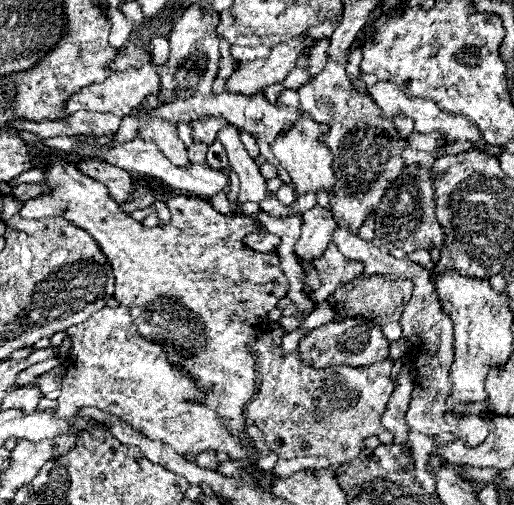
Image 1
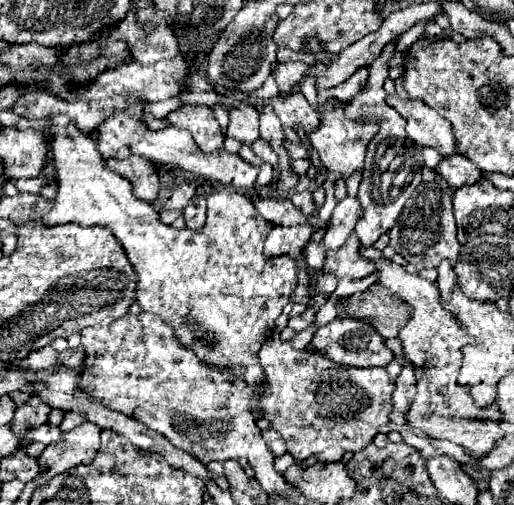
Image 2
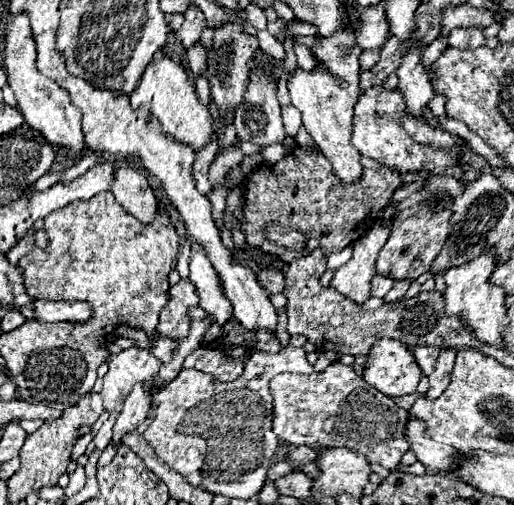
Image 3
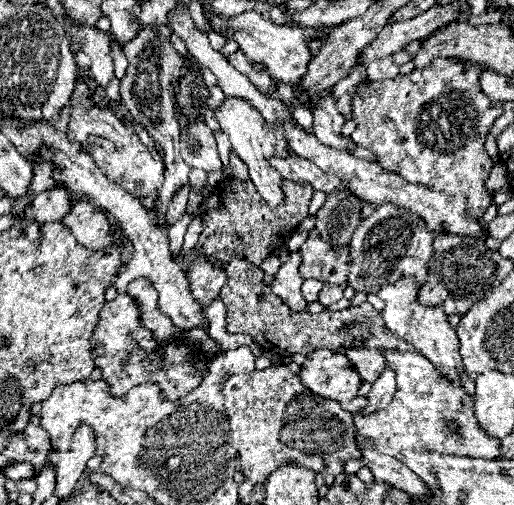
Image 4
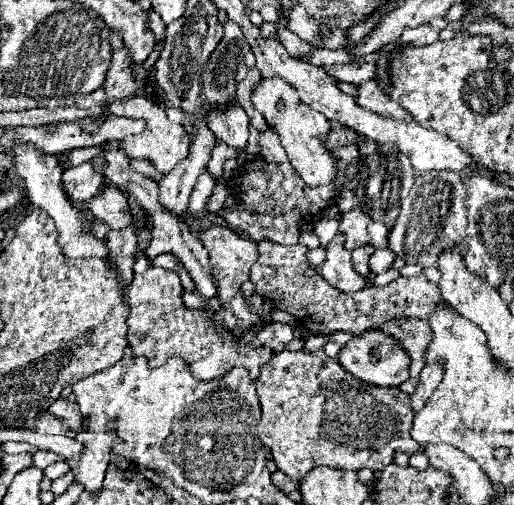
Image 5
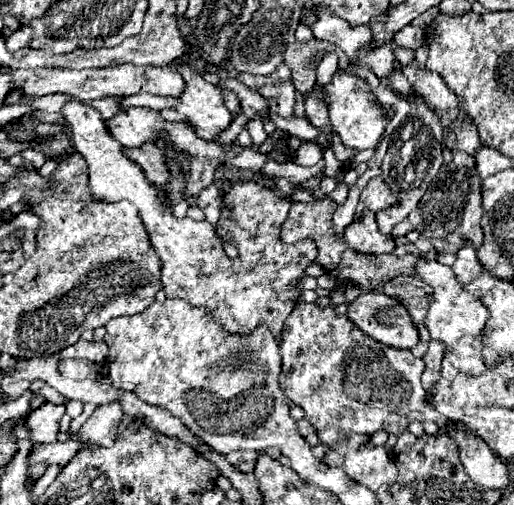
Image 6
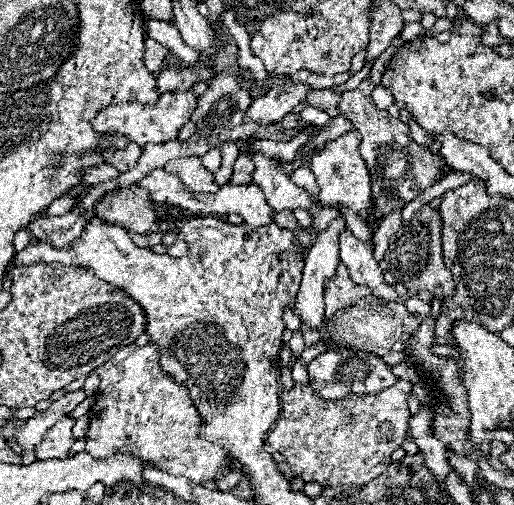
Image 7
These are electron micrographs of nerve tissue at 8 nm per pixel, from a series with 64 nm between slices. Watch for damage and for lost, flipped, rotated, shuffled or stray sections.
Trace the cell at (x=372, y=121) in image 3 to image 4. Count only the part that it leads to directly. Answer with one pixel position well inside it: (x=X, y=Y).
(x=296, y=168)

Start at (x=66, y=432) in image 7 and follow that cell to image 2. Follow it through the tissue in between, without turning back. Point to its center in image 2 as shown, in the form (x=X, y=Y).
(x=36, y=412)

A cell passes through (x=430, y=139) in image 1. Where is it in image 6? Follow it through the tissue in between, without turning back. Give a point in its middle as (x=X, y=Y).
(x=487, y=161)

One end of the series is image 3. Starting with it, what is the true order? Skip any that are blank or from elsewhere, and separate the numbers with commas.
3, 4, 5, 6, 2, 1, 7

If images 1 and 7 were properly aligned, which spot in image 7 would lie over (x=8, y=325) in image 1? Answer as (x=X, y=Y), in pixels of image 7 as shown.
(x=26, y=377)

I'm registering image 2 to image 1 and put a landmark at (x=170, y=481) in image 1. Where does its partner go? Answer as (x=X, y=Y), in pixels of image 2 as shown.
(x=192, y=486)

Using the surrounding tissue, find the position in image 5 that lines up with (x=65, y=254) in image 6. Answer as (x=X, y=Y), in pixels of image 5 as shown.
(x=35, y=324)

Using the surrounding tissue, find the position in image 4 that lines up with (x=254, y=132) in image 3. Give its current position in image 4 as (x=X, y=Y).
(x=196, y=160)

